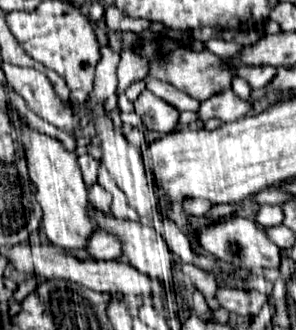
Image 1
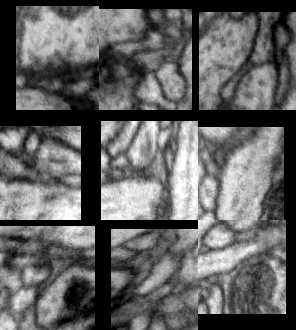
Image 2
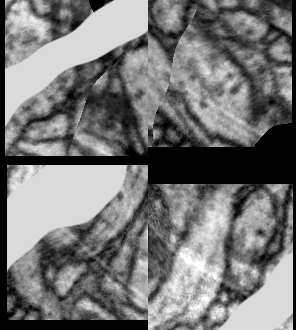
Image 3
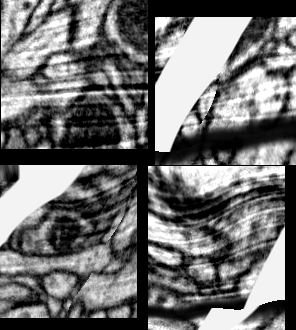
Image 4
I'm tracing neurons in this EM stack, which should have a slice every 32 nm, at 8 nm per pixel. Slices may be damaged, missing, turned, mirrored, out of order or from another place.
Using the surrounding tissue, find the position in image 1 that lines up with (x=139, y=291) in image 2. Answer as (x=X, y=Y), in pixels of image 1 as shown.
(x=204, y=264)

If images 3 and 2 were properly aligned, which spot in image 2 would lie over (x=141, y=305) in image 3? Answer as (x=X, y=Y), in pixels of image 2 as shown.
(x=80, y=243)

